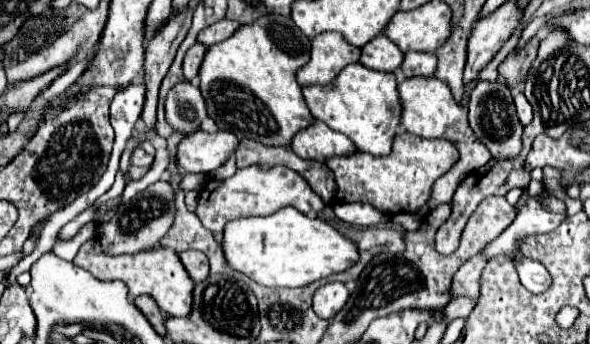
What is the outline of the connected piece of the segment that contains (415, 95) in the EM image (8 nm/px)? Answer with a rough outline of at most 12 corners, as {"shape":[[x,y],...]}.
{"shape":[[446,82],[398,84],[402,126],[444,138],[460,164],[434,186],[430,208],[450,202],[460,182],[490,162]]}

